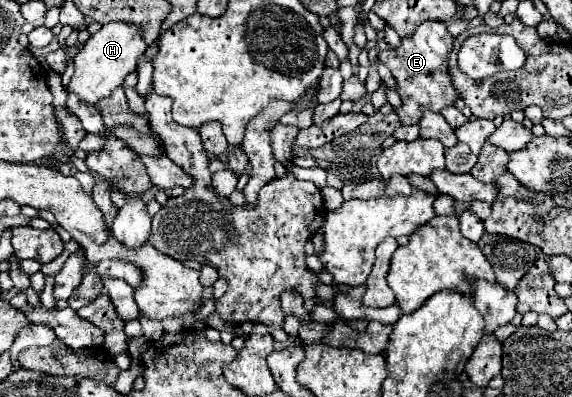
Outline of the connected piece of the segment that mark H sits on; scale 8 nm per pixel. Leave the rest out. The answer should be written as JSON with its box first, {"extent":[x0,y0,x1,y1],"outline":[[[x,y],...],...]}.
{"extent":[68,22,148,104],"outline":[[[120,22],[104,24],[96,34],[88,38],[88,42],[74,58],[74,76],[68,84],[68,90],[80,94],[80,98],[84,98],[88,104],[96,104],[96,100],[112,94],[112,90],[118,88],[130,72],[136,70],[136,62],[146,52],[146,48],[148,44],[142,38],[140,26]]]}

